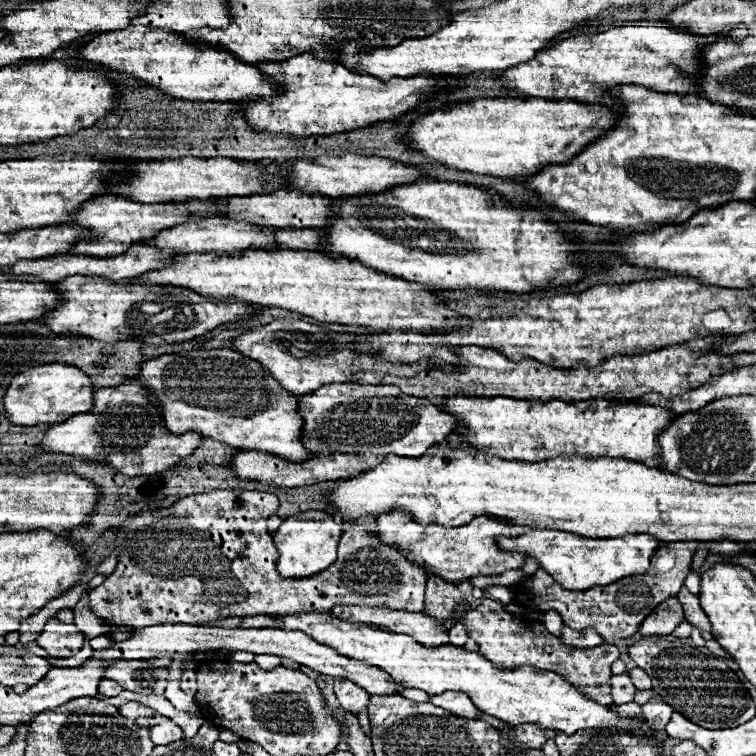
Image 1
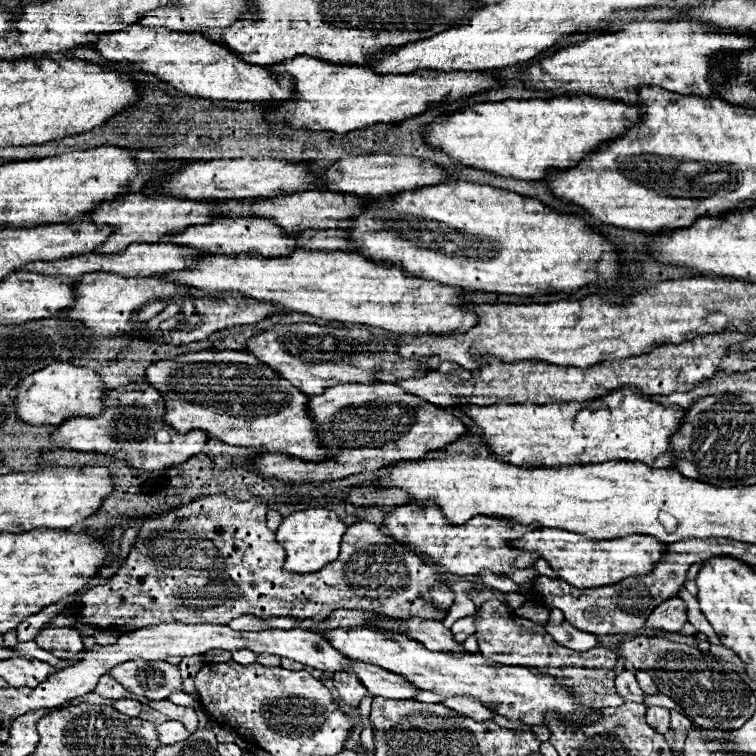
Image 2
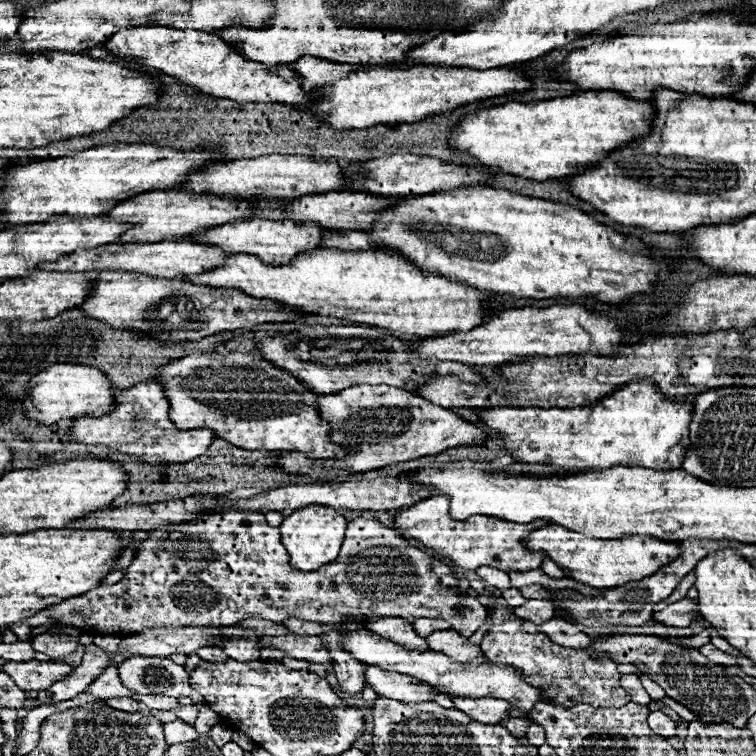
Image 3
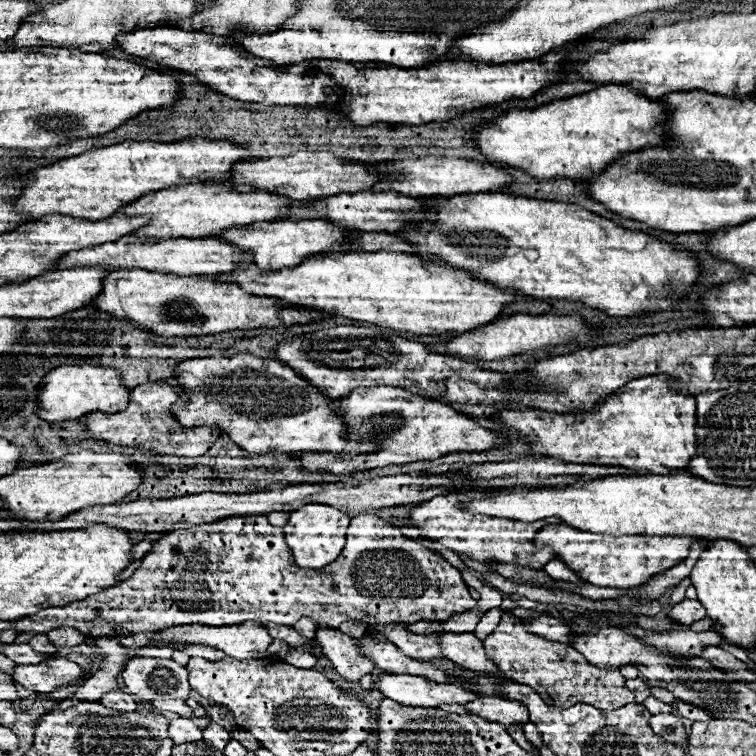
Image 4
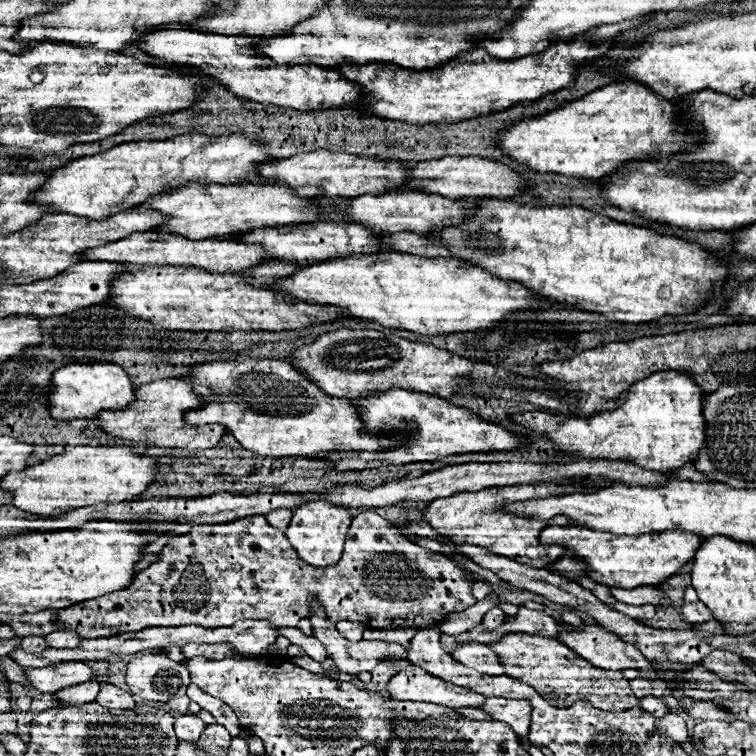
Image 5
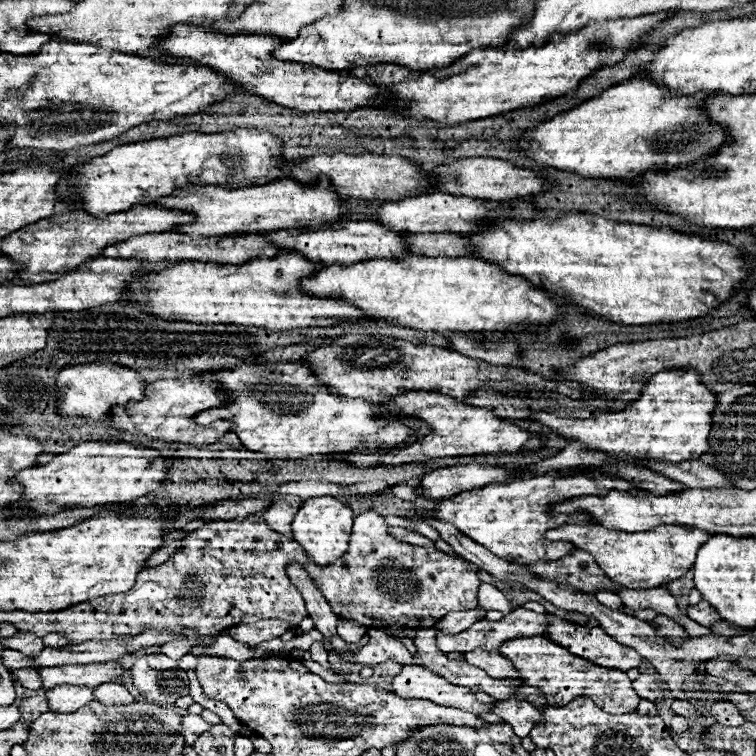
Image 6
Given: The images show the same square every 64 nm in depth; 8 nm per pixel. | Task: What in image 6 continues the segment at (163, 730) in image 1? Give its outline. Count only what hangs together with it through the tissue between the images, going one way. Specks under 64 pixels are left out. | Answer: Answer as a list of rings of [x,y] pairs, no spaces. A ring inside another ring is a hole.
[[[188,714],[182,718],[182,734],[186,738],[186,744],[192,746],[196,742],[196,738],[204,732],[208,732],[212,728],[212,724],[208,724],[202,716],[198,714]]]

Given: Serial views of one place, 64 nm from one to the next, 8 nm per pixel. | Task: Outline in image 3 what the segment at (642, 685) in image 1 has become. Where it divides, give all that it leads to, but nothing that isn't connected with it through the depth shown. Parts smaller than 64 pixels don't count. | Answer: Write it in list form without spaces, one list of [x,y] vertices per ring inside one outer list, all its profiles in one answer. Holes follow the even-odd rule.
[[[642,674],[640,678],[642,678],[642,684],[644,684],[644,688],[646,688],[646,692],[650,694],[650,698],[652,698],[652,700],[662,700],[662,698],[666,698],[664,688],[660,688],[656,682],[652,682],[646,674]]]

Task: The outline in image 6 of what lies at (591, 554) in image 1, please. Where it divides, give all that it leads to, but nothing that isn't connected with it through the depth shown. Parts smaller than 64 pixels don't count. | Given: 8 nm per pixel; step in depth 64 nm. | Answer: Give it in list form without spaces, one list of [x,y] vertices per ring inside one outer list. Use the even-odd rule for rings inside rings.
[[[570,524],[548,530],[546,538],[574,542],[576,548],[590,552],[598,562],[598,566],[602,568],[602,572],[610,580],[622,584],[624,588],[658,588],[666,586],[676,578],[682,578],[692,568],[698,548],[702,548],[704,540],[710,538],[710,534],[676,526],[662,526],[650,532],[618,532],[602,528],[598,524],[590,526]]]

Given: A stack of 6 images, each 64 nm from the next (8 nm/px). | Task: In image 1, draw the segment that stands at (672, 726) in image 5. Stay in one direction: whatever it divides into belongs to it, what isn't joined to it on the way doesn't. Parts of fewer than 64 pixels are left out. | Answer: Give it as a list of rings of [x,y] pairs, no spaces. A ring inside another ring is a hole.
[[[648,702],[642,706],[642,714],[648,720],[650,728],[654,728],[654,730],[664,730],[666,724],[670,722],[672,712],[674,712],[674,708],[670,708],[668,704],[662,704],[662,702]]]

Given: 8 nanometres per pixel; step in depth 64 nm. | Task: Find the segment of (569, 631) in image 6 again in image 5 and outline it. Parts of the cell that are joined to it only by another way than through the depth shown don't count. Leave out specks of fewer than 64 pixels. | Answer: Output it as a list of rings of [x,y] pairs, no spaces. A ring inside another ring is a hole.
[[[558,624],[558,640],[574,650],[578,656],[604,670],[648,670],[650,678],[656,678],[656,670],[652,670],[650,662],[640,654],[634,644],[622,642],[612,632],[602,626],[586,626],[584,630],[576,630],[570,624]]]

